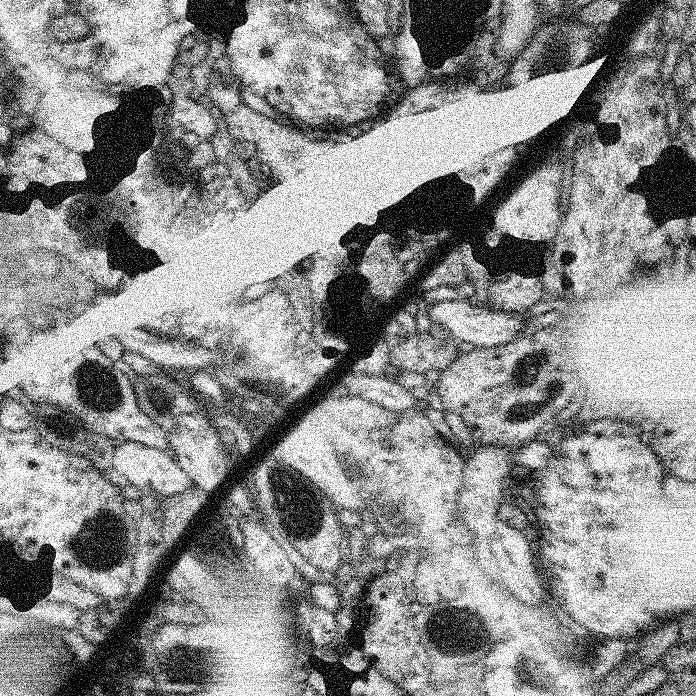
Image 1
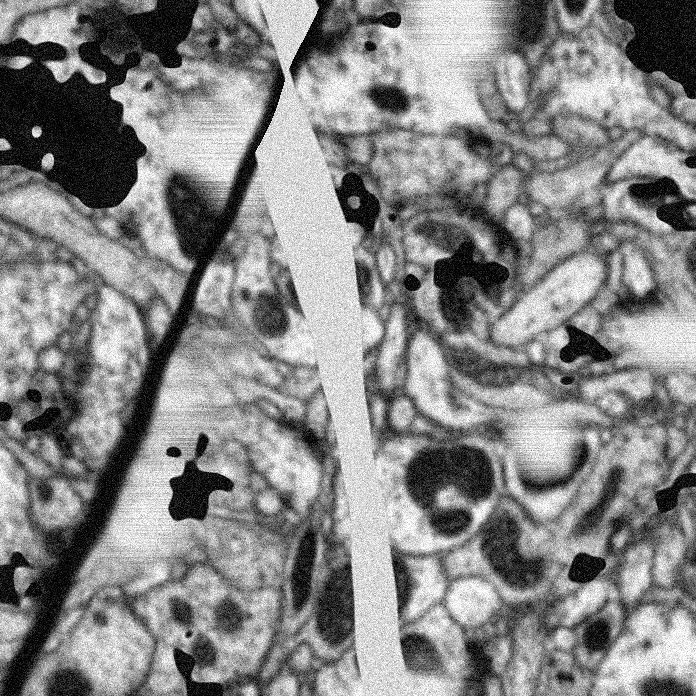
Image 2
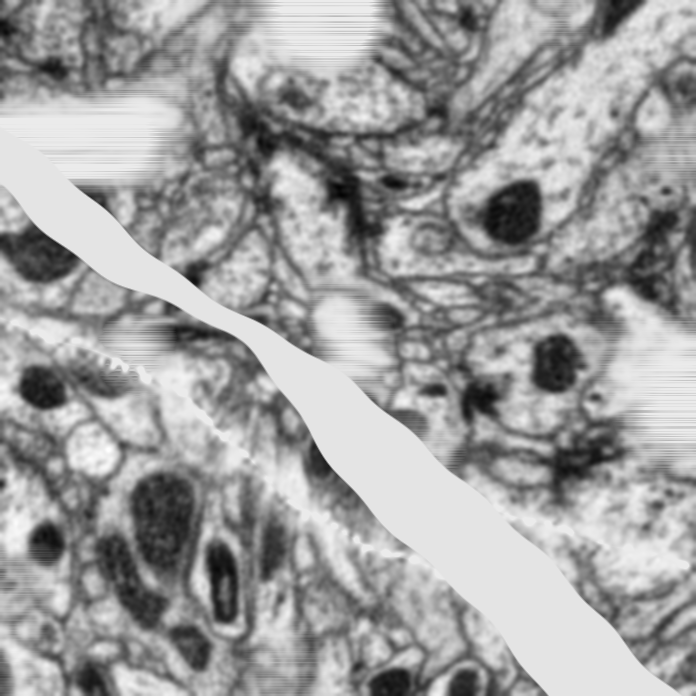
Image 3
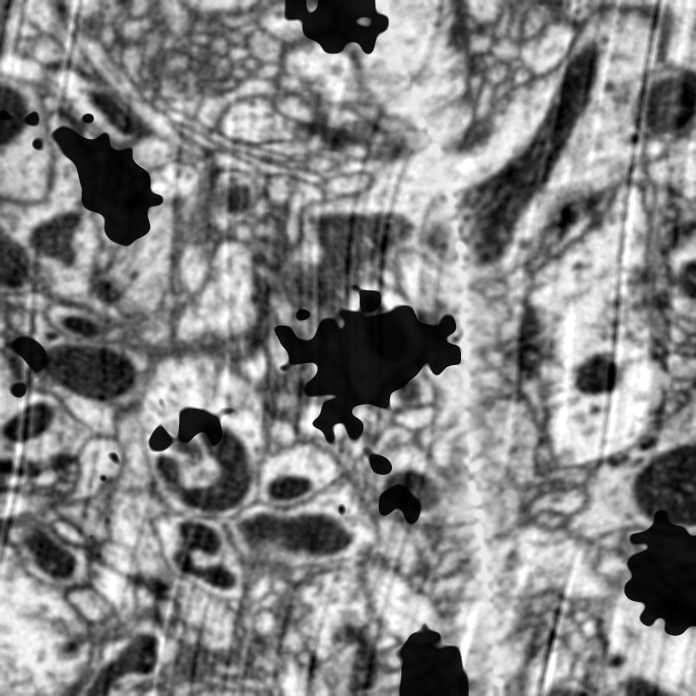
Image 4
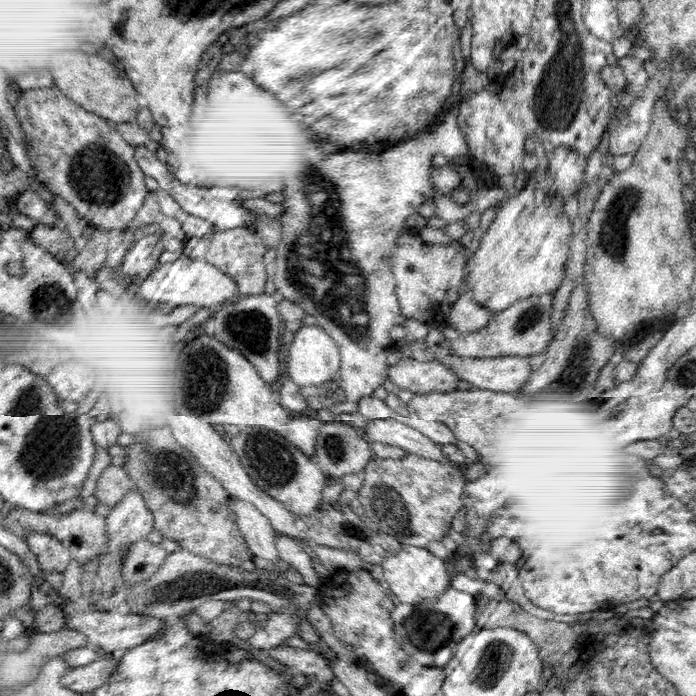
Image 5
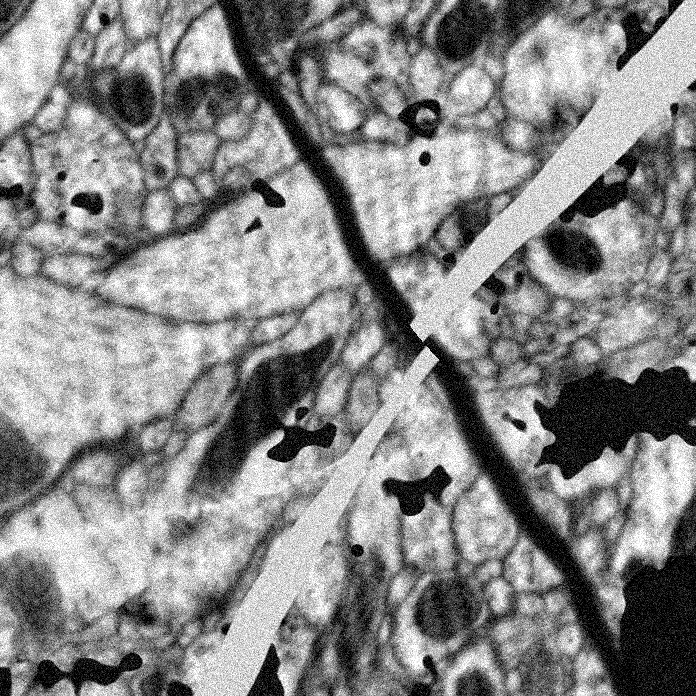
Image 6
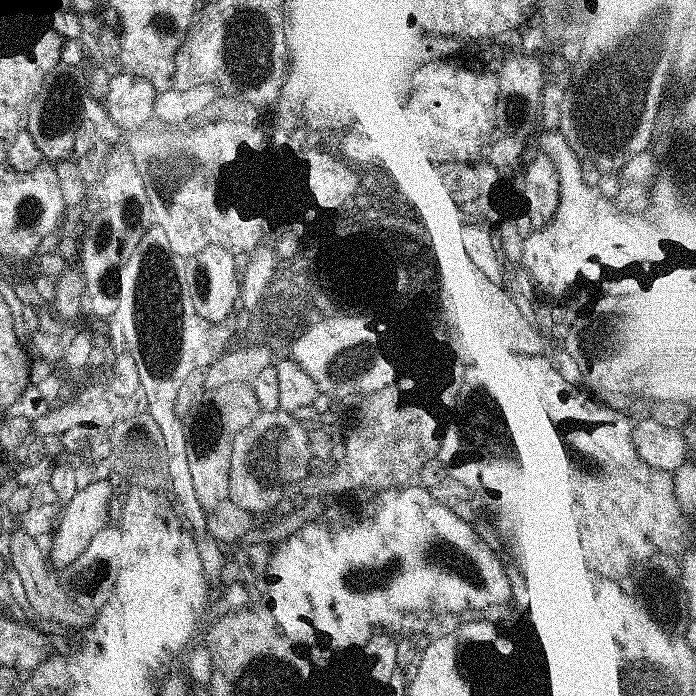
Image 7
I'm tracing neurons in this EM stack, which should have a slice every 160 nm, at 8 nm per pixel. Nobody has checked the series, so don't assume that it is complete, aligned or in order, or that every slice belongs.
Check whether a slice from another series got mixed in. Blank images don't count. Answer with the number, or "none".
6

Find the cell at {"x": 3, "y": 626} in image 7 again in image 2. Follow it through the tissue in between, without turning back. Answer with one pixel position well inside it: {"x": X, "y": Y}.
{"x": 585, "y": 74}

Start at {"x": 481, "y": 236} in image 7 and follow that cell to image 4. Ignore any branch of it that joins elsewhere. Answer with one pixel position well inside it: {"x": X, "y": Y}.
{"x": 349, "y": 184}

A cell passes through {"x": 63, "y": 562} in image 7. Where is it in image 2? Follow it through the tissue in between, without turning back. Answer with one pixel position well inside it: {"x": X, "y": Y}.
{"x": 567, "y": 288}

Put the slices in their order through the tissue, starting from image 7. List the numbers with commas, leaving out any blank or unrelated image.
7, 4, 2, 3, 1, 5

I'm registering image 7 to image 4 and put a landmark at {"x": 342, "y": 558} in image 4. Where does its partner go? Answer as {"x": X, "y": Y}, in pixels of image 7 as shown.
{"x": 148, "y": 382}

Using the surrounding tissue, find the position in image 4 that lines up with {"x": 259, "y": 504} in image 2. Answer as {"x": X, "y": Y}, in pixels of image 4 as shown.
{"x": 193, "y": 255}

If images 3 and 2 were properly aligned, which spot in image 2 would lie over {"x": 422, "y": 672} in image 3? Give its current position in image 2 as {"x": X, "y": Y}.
{"x": 632, "y": 232}

